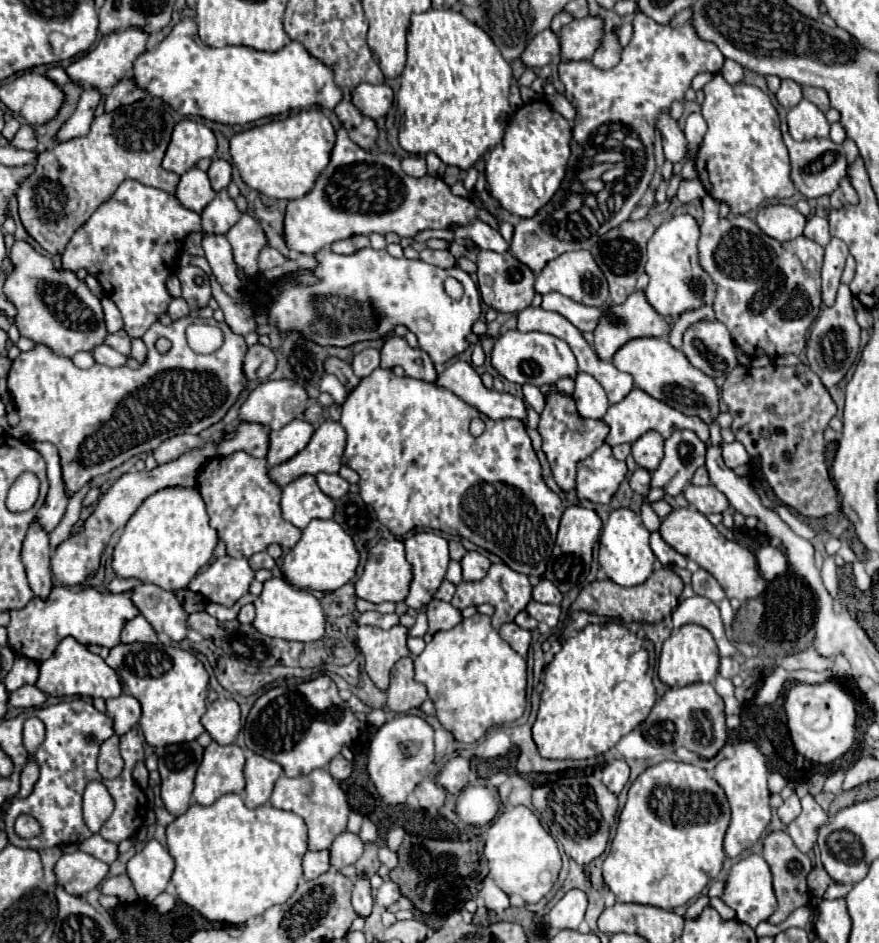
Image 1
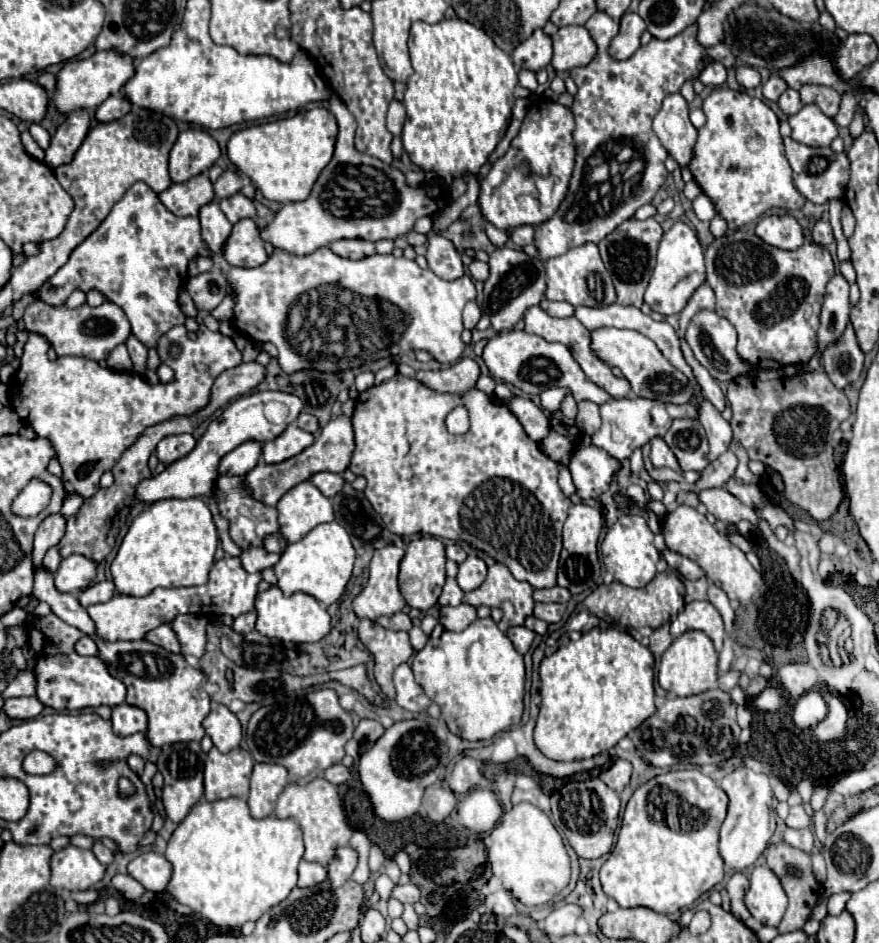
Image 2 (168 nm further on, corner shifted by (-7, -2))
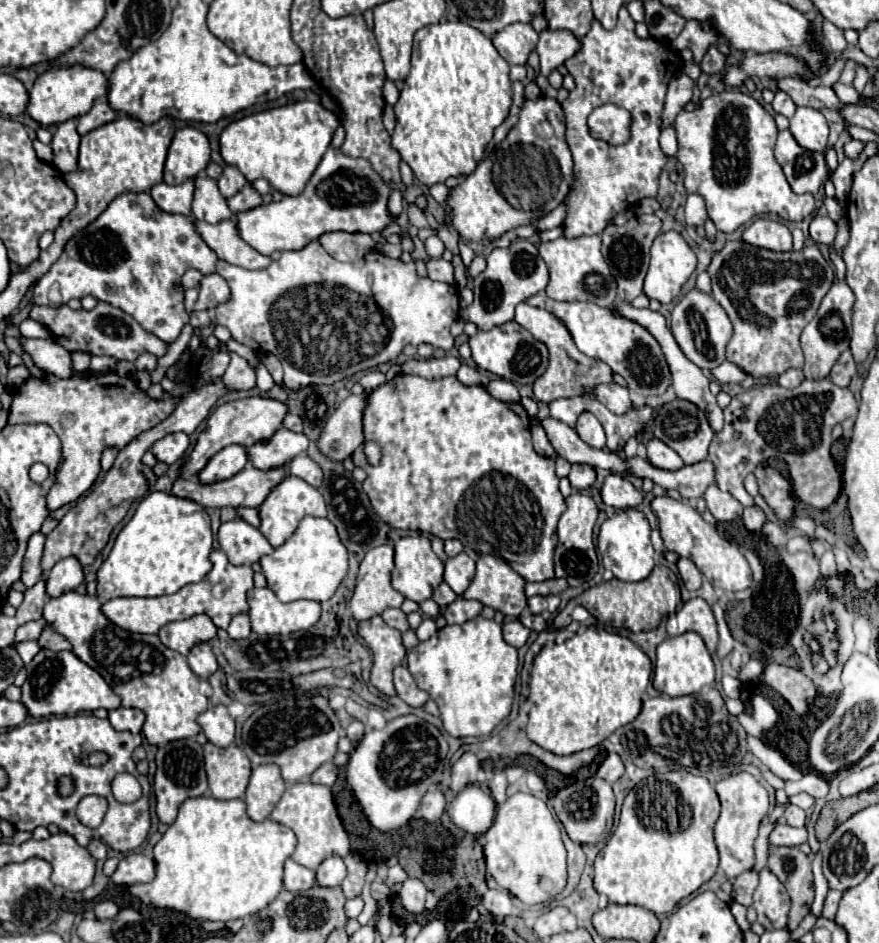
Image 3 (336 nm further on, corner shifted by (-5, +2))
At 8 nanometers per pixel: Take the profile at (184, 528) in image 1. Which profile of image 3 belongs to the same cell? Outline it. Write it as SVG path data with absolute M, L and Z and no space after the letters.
M149 493L137 505L131 521L119 531L111 553L97 569L97 599L177 593L211 571L211 545L211 519L201 505L167 493Z

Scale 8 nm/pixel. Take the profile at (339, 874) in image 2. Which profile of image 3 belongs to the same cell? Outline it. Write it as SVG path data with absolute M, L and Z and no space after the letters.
M333 855L333 857L327 857L319 865L319 869L315 871L315 881L321 887L339 887L341 881L345 879L345 873L347 873L347 869L345 869L343 859Z

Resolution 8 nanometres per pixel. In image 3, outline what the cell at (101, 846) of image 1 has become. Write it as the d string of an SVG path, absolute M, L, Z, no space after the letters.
M91 839L91 843L89 843L87 849L89 849L89 853L95 859L107 859L107 847L105 847L105 843L101 839Z

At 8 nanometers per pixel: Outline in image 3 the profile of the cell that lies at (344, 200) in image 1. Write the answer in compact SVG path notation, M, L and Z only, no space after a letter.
M339 125L327 153L323 155L303 193L285 195L281 201L271 201L269 205L259 205L251 211L241 211L235 215L239 237L247 245L261 255L271 255L273 251L301 249L309 241L315 241L329 231L361 231L371 235L389 225L391 215L387 211L387 197L391 187L371 169L365 159L353 159L341 153L343 137L345 131Z

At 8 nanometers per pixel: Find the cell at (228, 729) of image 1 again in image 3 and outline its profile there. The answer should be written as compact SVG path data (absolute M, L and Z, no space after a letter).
M213 705L197 717L207 739L217 747L229 747L235 739L235 721L227 713L225 705Z

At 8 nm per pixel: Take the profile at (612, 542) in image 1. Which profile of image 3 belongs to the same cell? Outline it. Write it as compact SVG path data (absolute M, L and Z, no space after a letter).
M625 509L609 517L601 525L601 531L597 535L597 549L601 553L603 567L613 571L613 575L621 581L643 581L655 565L655 551L651 545L651 527L645 515L637 509Z

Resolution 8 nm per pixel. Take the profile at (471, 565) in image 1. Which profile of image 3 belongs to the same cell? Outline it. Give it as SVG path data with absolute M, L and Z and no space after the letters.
M459 553L445 561L443 579L457 595L461 595L469 587L473 575L475 575L475 561L467 553Z

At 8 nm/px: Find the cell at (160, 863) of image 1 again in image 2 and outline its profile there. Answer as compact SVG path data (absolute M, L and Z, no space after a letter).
M149 851L149 853L137 855L129 863L127 871L147 891L159 895L159 893L165 893L165 889L167 889L167 883L169 883L171 875L173 875L173 865L165 859L165 855Z

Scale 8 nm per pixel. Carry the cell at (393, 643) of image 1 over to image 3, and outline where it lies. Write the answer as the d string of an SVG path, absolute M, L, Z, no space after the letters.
M373 617L359 623L359 635L365 639L367 647L373 653L371 685L385 695L395 695L391 673L405 659L401 633L387 627L381 617Z

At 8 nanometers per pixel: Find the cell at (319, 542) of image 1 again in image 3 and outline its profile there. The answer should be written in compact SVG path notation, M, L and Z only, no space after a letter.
M305 517L295 533L271 555L263 555L259 563L267 579L267 587L279 601L289 603L297 599L313 599L321 603L333 597L339 583L347 575L347 549L343 547L335 525L329 519Z

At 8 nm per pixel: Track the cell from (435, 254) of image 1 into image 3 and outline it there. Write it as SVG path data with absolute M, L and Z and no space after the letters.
M429 259L427 261L427 271L431 281L443 281L443 283L453 283L453 265L443 259Z

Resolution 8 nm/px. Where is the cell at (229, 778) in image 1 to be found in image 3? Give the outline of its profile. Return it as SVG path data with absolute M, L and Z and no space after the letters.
M205 743L205 769L209 777L209 791L215 799L237 799L245 795L251 775L249 757L237 747L225 749Z

